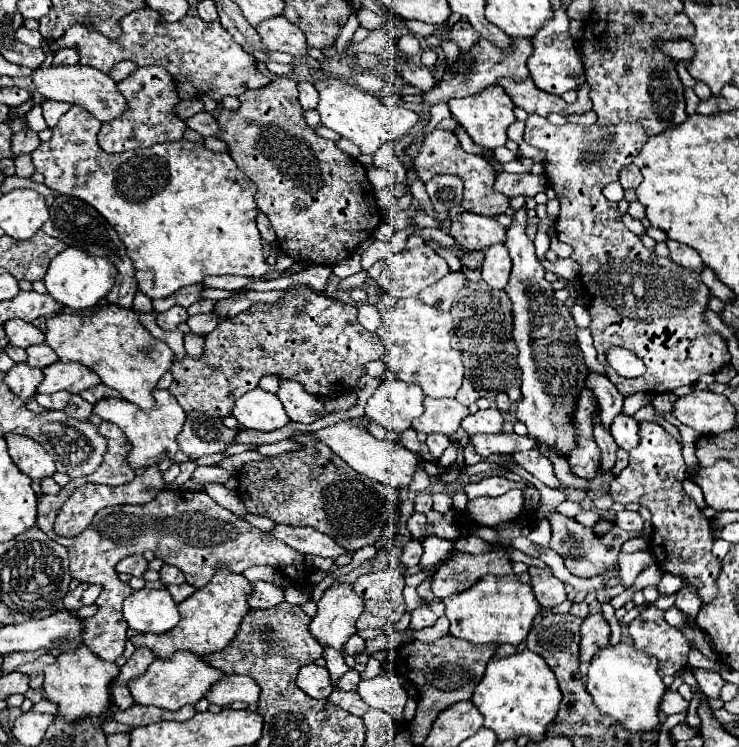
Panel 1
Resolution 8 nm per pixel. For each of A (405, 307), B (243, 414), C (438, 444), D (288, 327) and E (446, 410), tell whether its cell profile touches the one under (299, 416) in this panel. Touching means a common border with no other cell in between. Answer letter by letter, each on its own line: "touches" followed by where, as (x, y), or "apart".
A: apart
B: touches (283, 407)
C: apart
D: touches (302, 387)
E: apart

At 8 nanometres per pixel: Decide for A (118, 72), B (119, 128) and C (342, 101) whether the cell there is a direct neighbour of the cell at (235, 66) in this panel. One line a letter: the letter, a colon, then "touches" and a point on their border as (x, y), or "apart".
A: touches (122, 60)
B: touches (163, 68)
C: apart

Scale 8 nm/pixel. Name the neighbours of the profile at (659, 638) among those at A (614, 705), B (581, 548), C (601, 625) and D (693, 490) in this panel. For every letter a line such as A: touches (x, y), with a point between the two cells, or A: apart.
A: touches (651, 656)
B: apart
C: apart
D: apart

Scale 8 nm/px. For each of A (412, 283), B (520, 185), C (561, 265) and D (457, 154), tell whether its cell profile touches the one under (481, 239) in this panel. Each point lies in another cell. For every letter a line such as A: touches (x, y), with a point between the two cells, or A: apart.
A: apart
B: apart
C: apart
D: touches (479, 214)

